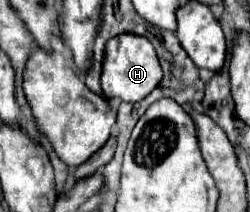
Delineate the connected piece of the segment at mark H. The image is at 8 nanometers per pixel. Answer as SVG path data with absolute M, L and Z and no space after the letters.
M120 34L106 44L106 60L102 68L102 90L106 98L118 98L124 102L138 102L146 98L162 80L160 60L152 42L138 34Z

